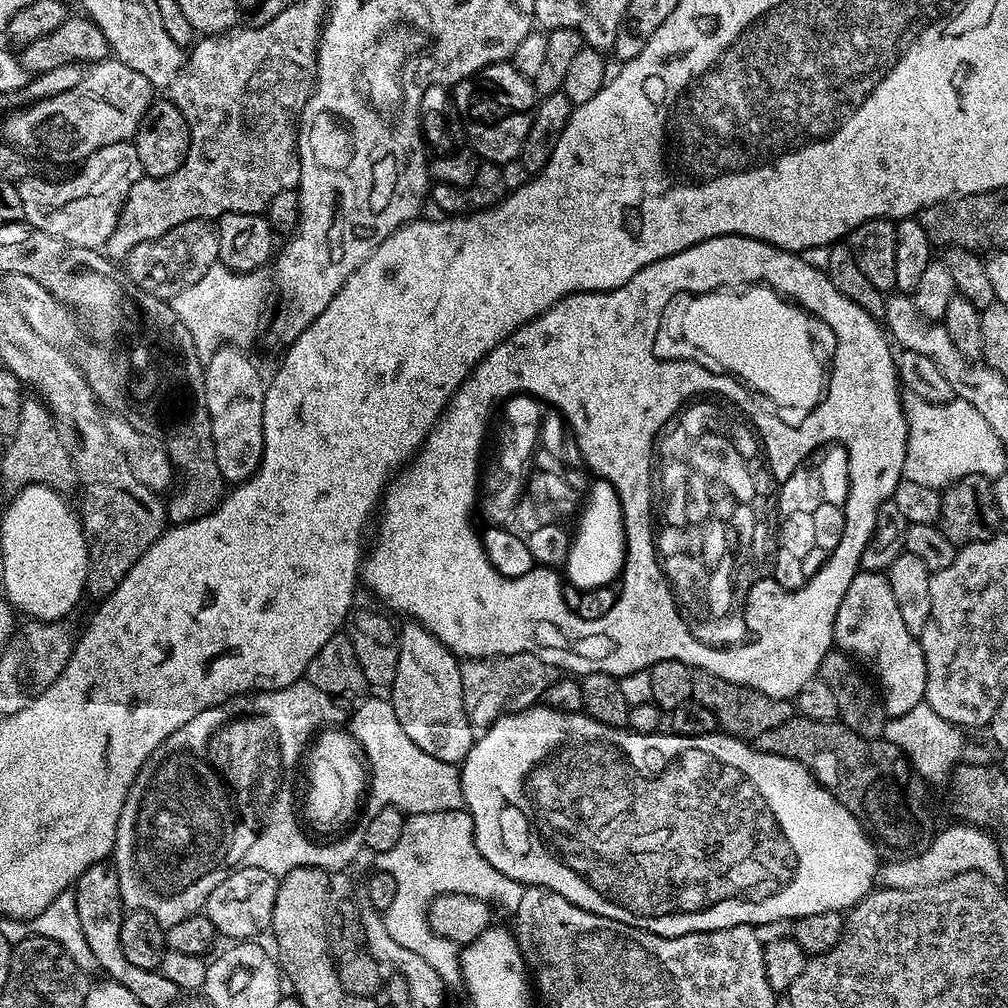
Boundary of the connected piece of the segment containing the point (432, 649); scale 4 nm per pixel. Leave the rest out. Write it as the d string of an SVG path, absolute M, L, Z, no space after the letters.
M405 624L398 632L398 670L390 689L392 709L418 750L426 750L430 758L438 758L443 764L459 765L474 743L474 729L462 698L461 661L421 624Z

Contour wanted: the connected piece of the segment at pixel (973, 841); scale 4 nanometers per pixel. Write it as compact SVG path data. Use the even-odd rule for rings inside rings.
M959 826L948 833L937 831L930 843L923 849L921 856L912 856L909 860L900 860L897 864L888 864L879 869L878 880L883 887L894 890L914 890L925 888L948 880L954 874L977 872L997 882L1003 881L1006 870L1002 866L1000 846L997 837L987 836L987 831L976 826Z

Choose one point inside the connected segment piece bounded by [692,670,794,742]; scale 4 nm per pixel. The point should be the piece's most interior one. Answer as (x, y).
(742, 712)

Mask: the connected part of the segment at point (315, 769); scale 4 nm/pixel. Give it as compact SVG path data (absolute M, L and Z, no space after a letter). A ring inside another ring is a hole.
M353 716L347 717L346 726L343 723L332 724L332 734L326 734L324 728L314 736L314 742L304 750L304 768L312 768L312 828L308 828L309 835L314 838L342 838L347 832L354 831L366 816L368 783L364 778L369 771L367 758L358 756L356 752Z

